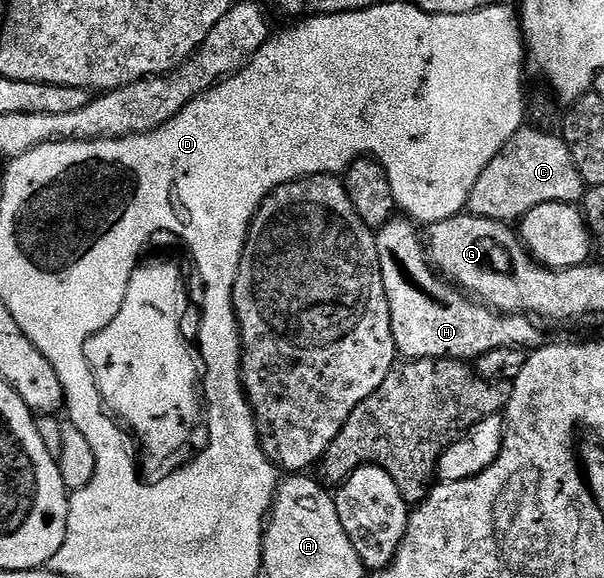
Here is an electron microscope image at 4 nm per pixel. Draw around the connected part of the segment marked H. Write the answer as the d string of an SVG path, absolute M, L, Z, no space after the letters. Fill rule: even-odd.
M393 217L379 228L376 231L376 249L384 293L390 306L394 349L403 360L476 361L484 353L492 353L492 349L537 349L543 346L544 338L538 328L541 326L533 318L503 315L483 307L437 274L426 258L423 236L409 218Z

